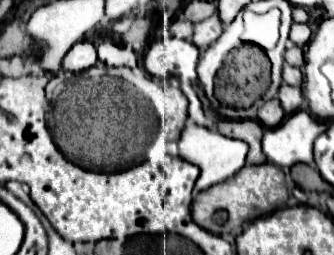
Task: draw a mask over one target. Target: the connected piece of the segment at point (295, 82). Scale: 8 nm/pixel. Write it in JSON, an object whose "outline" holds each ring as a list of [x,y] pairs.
{"outline":[[[284,64],[282,68],[284,68],[282,78],[284,78],[286,84],[290,84],[290,86],[302,86],[304,78],[302,78],[302,70],[300,68],[294,68],[294,66],[288,66],[288,64]]]}

